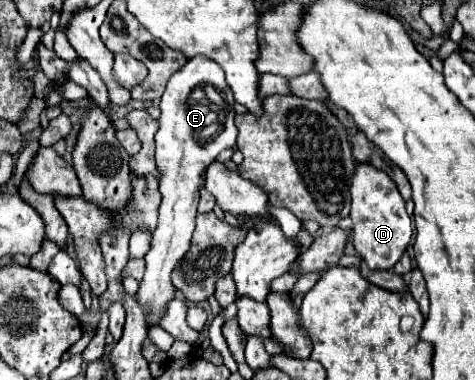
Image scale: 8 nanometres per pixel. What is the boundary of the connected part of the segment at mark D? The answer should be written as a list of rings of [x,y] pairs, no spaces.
[[[358,163],[350,193],[352,193],[352,211],[350,211],[352,243],[356,247],[356,253],[368,263],[370,269],[376,271],[392,269],[412,239],[412,221],[406,213],[404,199],[398,193],[396,183],[384,171],[374,169],[372,165]]]

